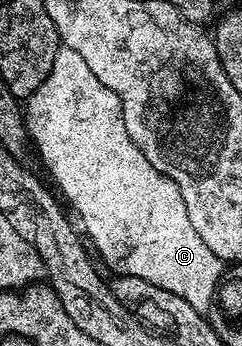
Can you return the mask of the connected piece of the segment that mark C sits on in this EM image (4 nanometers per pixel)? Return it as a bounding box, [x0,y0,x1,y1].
[24,47,226,315]

